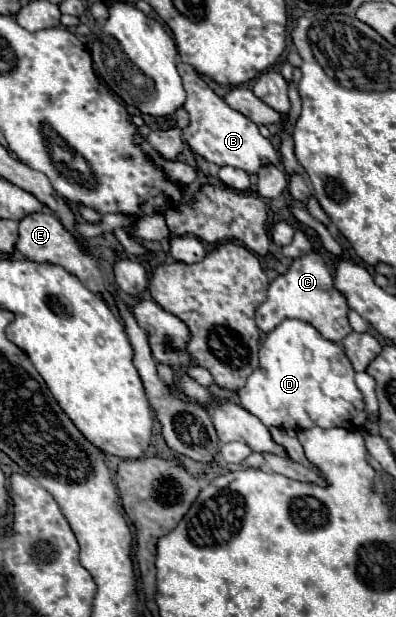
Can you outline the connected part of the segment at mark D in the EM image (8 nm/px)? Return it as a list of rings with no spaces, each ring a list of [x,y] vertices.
[[[284,320],[276,326],[264,340],[260,348],[260,366],[248,376],[246,386],[238,390],[242,406],[252,412],[264,426],[278,426],[282,430],[306,430],[312,426],[320,428],[348,428],[362,430],[368,422],[368,412],[364,396],[354,382],[356,370],[348,360],[344,348],[336,342],[322,338],[322,334],[308,322],[302,320]]]

